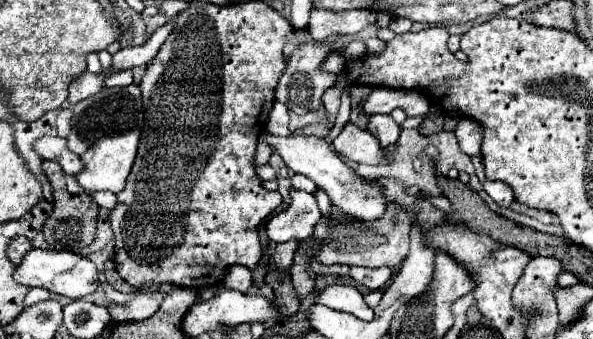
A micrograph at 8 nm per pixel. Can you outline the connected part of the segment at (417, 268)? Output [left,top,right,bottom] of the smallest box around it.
[374,228,436,322]

